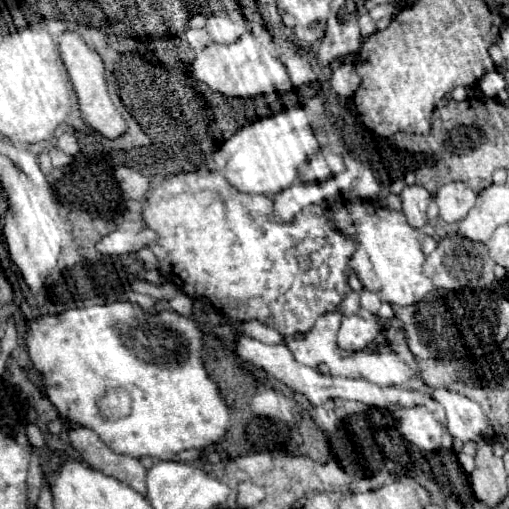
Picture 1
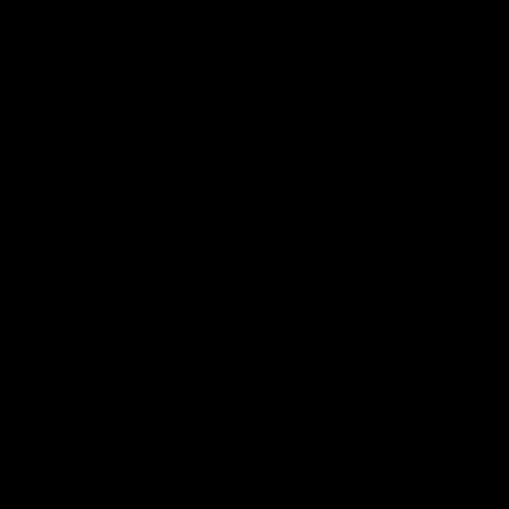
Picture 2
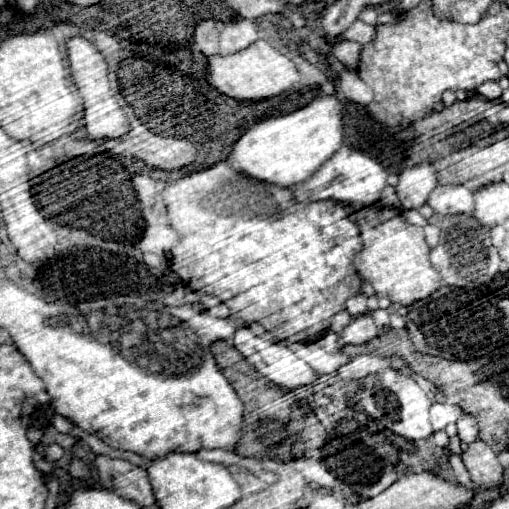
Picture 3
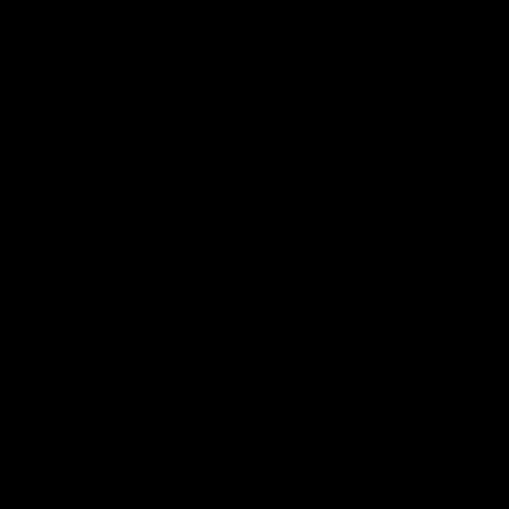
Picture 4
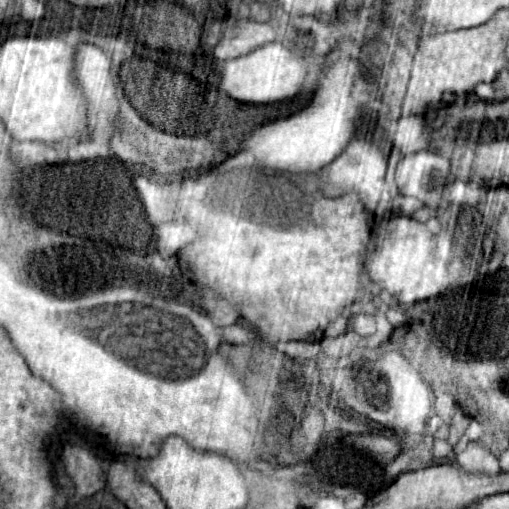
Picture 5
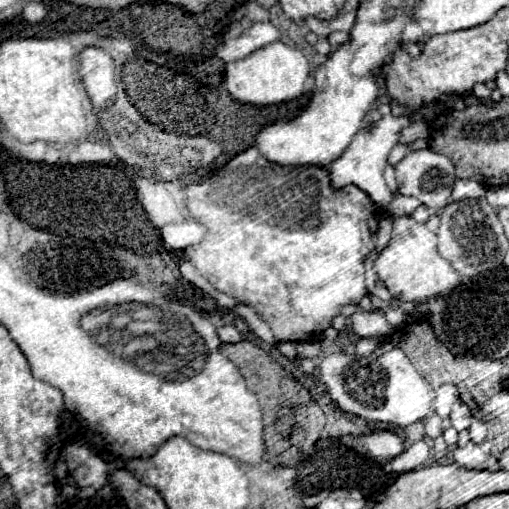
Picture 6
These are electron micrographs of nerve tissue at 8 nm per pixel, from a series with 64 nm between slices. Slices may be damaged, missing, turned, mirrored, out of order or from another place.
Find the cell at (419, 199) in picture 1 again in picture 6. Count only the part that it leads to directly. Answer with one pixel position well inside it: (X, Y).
(429, 176)

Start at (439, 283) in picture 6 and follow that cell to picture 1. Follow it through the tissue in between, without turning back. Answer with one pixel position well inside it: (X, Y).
(389, 260)

